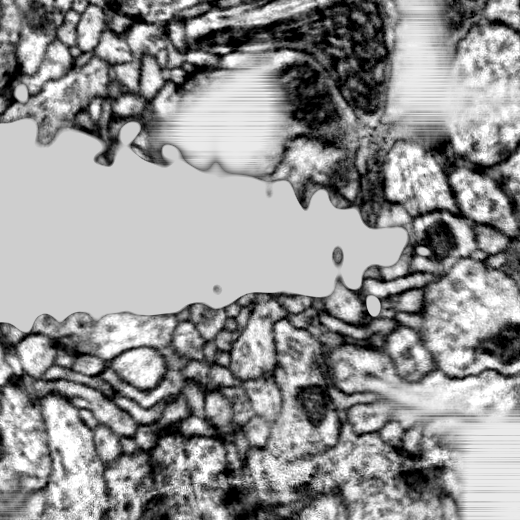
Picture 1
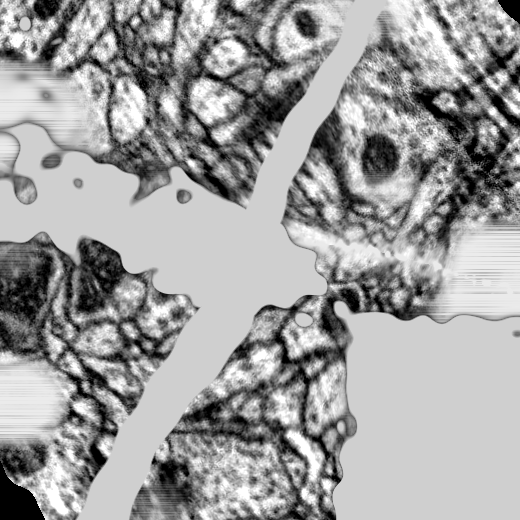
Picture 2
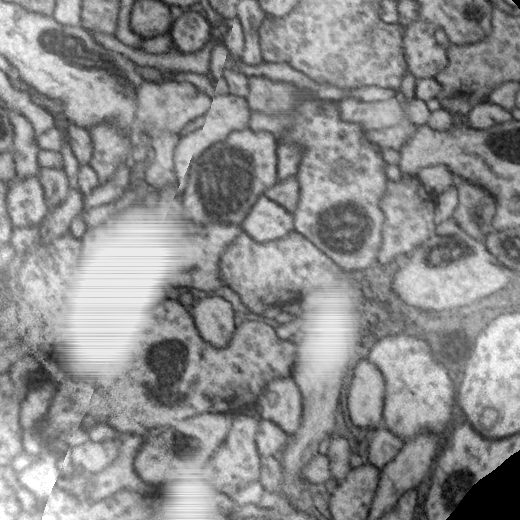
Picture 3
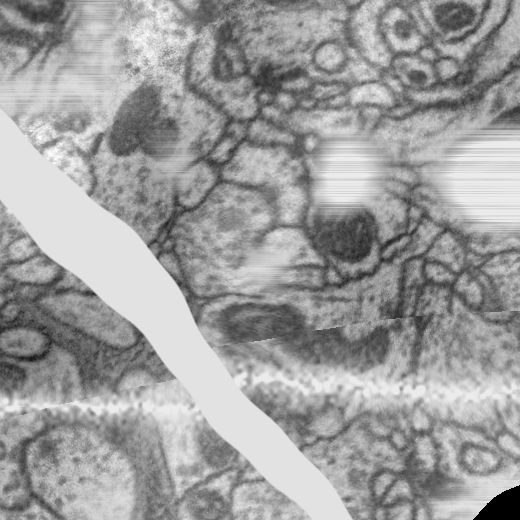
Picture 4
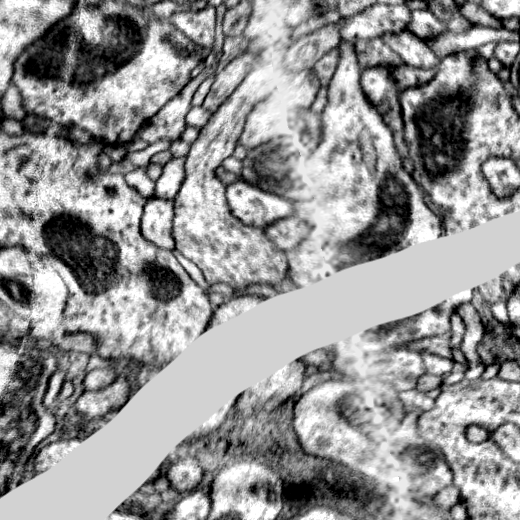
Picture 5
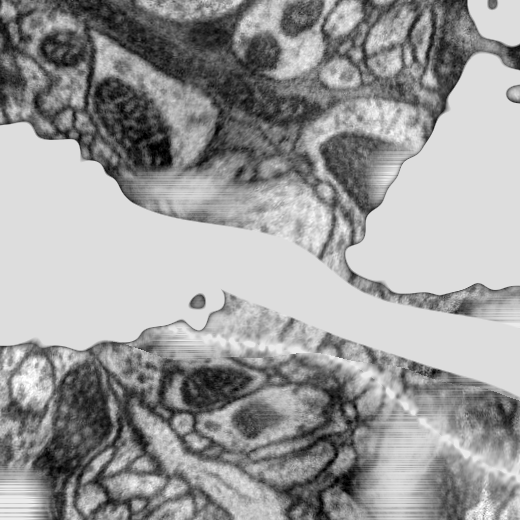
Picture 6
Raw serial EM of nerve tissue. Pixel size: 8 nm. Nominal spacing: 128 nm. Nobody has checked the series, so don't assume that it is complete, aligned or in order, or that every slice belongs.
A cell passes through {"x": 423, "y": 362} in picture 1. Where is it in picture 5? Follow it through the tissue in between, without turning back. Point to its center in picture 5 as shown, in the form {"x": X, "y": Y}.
{"x": 96, "y": 378}

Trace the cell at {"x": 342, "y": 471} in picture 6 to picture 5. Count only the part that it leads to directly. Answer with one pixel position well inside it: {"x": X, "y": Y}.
{"x": 198, "y": 98}

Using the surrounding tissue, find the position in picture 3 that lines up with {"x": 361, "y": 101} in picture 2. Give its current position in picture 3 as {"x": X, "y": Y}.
{"x": 176, "y": 405}

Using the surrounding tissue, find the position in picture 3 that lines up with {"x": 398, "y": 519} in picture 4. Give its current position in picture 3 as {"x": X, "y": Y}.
{"x": 516, "y": 98}

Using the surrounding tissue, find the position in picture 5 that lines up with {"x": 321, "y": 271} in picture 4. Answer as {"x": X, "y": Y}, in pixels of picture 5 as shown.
{"x": 292, "y": 213}

